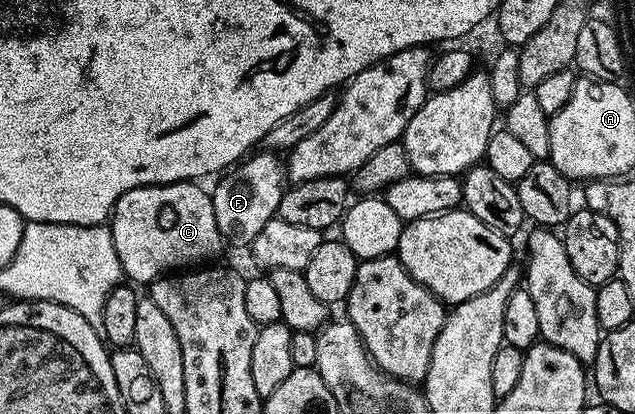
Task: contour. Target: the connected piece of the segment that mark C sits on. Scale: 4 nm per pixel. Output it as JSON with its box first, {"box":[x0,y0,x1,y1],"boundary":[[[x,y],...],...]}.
{"box":[111,182,223,286],"boundary":[[[197,182],[149,184],[145,188],[127,190],[127,194],[123,194],[115,202],[111,213],[111,231],[115,242],[115,254],[119,254],[122,273],[134,285],[148,286],[159,277],[172,273],[174,270],[185,270],[190,266],[212,261],[209,259],[223,247],[219,226],[215,222],[213,197],[206,189],[204,192],[200,188],[201,186]]]}

